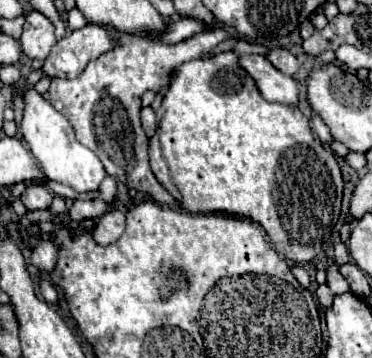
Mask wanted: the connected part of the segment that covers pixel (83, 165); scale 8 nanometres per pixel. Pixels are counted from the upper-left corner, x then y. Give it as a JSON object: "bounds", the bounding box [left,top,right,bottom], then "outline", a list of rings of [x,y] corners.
{"bounds":[20,90,106,194],"outline":[[[36,90],[26,92],[26,110],[20,124],[20,132],[24,140],[28,142],[34,158],[40,162],[40,166],[44,168],[50,180],[66,184],[80,194],[98,190],[100,182],[106,176],[106,170],[100,158],[76,140],[74,128],[70,126],[70,122],[50,102],[46,102],[44,96],[40,96]]]}

